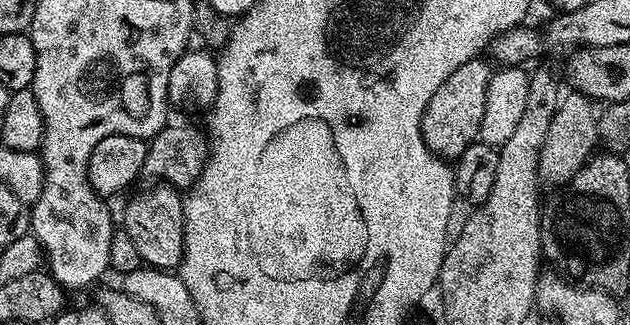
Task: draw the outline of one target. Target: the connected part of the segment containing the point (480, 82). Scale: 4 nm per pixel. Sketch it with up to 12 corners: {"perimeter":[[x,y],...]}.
{"perimeter":[[462,65],[419,120],[427,152],[458,159],[479,136],[492,70]]}

